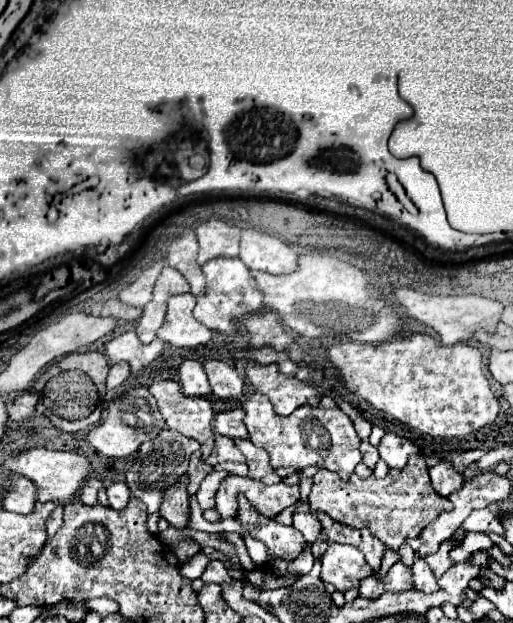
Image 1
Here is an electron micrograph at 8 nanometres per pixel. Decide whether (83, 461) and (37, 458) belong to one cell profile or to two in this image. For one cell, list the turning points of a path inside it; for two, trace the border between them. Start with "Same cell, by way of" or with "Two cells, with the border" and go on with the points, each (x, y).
Same cell, by way of (60, 459)

